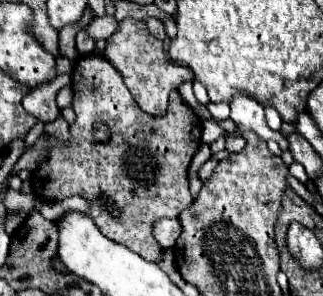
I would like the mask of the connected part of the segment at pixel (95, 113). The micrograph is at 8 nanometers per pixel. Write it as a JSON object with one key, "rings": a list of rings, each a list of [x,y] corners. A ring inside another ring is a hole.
{"rings":[[[98,54],[80,56],[76,62],[76,68],[72,70],[72,92],[74,102],[72,108],[76,112],[76,122],[70,126],[72,140],[70,144],[62,144],[52,148],[48,160],[32,174],[32,186],[36,194],[52,204],[60,202],[68,196],[82,196],[90,202],[88,216],[96,222],[100,232],[130,248],[132,252],[140,254],[144,260],[158,260],[160,246],[152,236],[152,224],[158,218],[178,218],[178,214],[192,204],[192,196],[188,190],[188,166],[192,162],[192,156],[196,154],[200,142],[202,142],[202,120],[184,104],[178,92],[170,94],[170,104],[166,116],[150,116],[134,102],[130,90],[126,88],[120,72]],[[102,122],[110,130],[110,138],[106,142],[98,142],[94,138],[94,126]]]}

